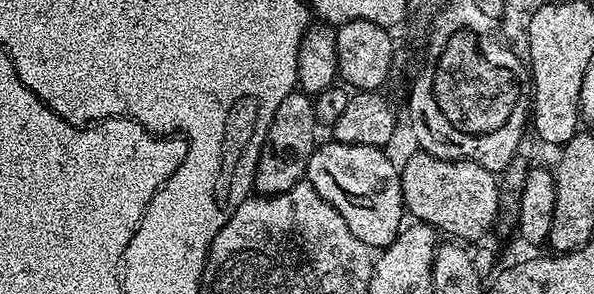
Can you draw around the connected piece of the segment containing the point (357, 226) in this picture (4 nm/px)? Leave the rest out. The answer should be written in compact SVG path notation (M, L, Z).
M331 140L315 149L306 169L305 181L321 198L328 200L340 216L344 216L344 224L352 228L352 236L364 240L371 248L392 245L404 226L402 176L396 162L394 166L386 153L385 149L376 146L356 148L351 142Z

